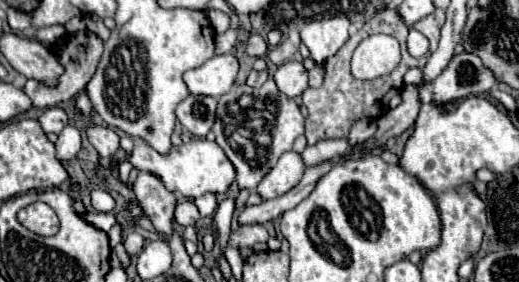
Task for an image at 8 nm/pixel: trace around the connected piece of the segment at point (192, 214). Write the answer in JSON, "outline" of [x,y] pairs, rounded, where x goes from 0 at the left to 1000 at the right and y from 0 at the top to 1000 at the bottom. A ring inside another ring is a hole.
{"outline":[[[355,709],[355,716],[339,723],[335,780],[343,794],[351,794],[351,801],[374,801],[385,780],[385,759],[382,759],[382,738],[374,730],[374,716],[370,709]]]}

